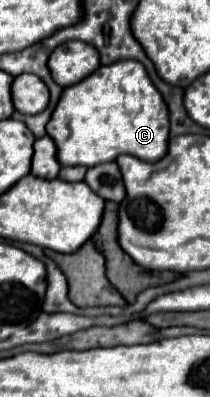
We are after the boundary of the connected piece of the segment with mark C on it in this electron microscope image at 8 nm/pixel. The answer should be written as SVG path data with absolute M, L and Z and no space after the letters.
M140 61L102 65L84 81L64 89L60 99L46 129L56 143L60 165L94 167L116 161L124 153L154 163L166 155L170 133L168 105Z

